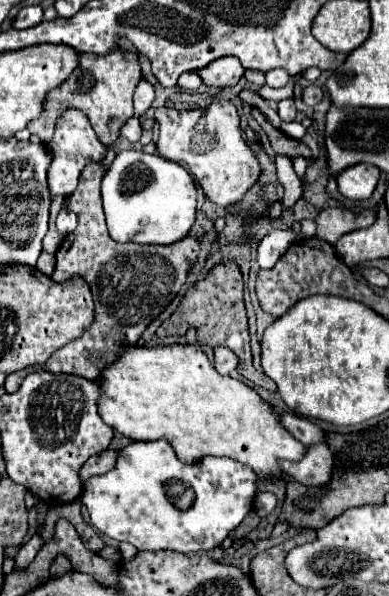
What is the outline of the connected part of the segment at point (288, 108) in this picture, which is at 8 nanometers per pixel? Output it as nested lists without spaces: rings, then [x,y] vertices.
[[[288,97],[288,99],[278,103],[278,115],[280,115],[282,121],[294,121],[296,107],[294,107],[294,99],[292,97]]]

